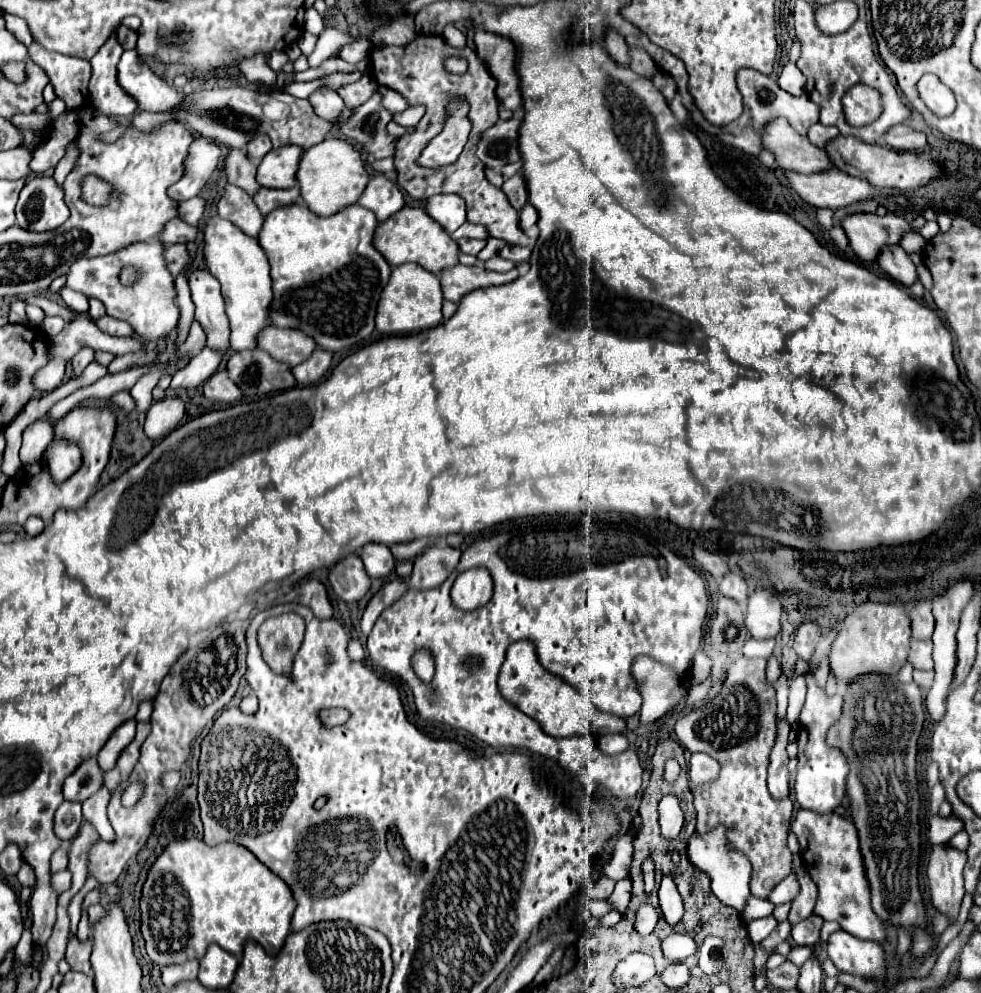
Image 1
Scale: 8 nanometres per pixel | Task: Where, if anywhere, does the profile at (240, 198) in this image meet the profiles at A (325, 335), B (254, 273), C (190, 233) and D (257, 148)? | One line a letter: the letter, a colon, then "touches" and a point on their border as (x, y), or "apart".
A: touches (262, 227)
B: touches (237, 227)
C: apart
D: apart

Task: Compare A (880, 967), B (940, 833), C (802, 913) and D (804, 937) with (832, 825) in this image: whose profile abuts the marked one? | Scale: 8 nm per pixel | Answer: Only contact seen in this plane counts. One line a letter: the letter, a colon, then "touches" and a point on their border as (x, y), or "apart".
A: touches (861, 938)
B: apart
C: touches (815, 887)
D: touches (819, 915)

